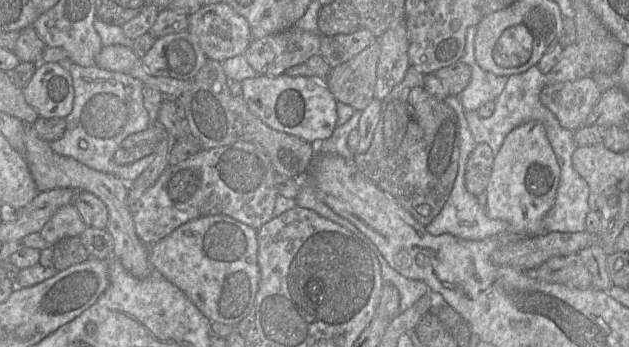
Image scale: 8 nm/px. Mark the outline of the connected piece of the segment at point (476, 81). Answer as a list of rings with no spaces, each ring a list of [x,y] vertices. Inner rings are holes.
[[[477,25],[470,26],[467,29],[464,53],[459,59],[459,61],[466,63],[471,68],[469,84],[462,92],[456,95],[466,112],[477,111],[485,102],[495,101],[508,81],[508,76],[486,72],[477,64],[474,56],[476,31]]]

